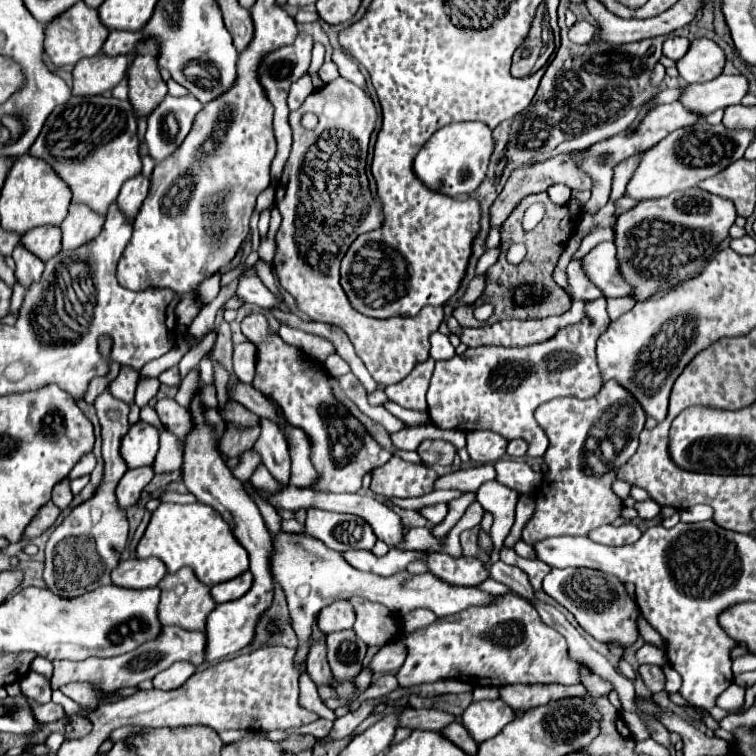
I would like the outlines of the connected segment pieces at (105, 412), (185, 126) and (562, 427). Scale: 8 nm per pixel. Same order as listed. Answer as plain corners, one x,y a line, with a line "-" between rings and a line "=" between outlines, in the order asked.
108,390
96,398
96,414
102,426
102,458
104,458
104,478
90,500
72,508
72,512
54,528
46,542
46,560
44,560
44,582
50,592
56,596
82,596
100,586
112,584
110,572
118,566
122,550
128,542
128,520
126,512
116,500
116,486
124,476
126,462
120,456
120,444
126,432
130,430
128,422
128,404
114,398
=
166,96
148,116
146,146
156,162
170,156
188,136
194,116
202,110
202,104
194,96
=
608,380
602,390
588,400
578,400
574,396
550,400
546,404
540,404
534,416
550,440
550,446
544,454
548,472
544,474
544,482
536,490
536,512
526,524
522,538
528,544
534,544
550,536
588,534
602,524
612,524
622,510
622,500
612,492
612,482
616,480
618,466
626,464
638,448
638,434
642,432
646,422
646,412
642,412
642,406
616,380

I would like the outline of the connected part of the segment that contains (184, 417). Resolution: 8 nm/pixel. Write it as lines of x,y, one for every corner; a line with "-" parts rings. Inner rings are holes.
170,398
158,400
156,406
154,406
154,410
160,416
162,424
170,432
174,432
180,438
180,442
184,444
184,438
186,438
186,434
192,428
192,416
190,416
190,412
184,406
180,406
176,400
170,400

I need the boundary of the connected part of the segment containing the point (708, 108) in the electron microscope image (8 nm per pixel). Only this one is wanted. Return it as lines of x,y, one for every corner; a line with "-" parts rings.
722,74
704,84
688,84
680,102
690,108
690,112
708,116
718,108
740,104
740,100
748,94
748,86
750,82
744,74

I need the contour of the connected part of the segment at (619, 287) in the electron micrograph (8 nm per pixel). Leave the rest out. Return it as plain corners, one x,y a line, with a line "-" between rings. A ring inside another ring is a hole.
613,241
598,244
584,260
588,278
604,292
604,296
630,296
632,288
626,284
626,280
622,280
622,274
618,272
616,244

